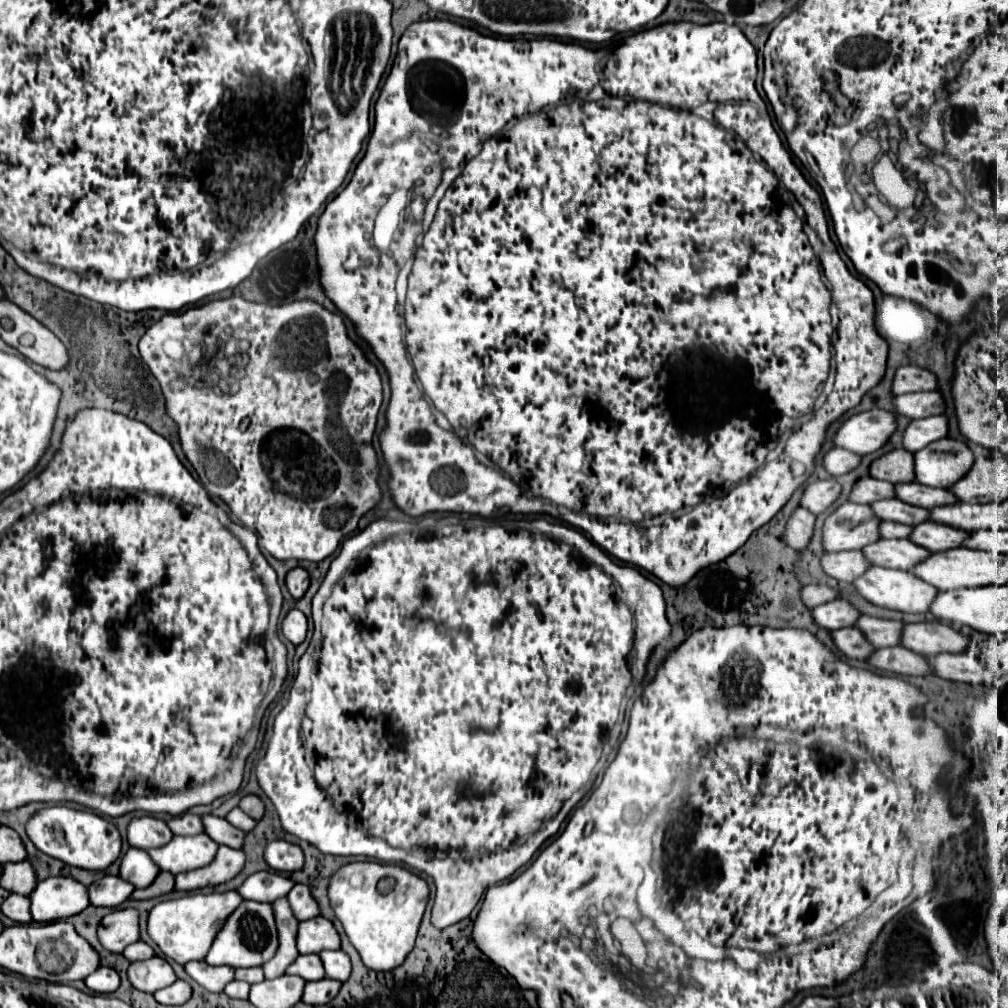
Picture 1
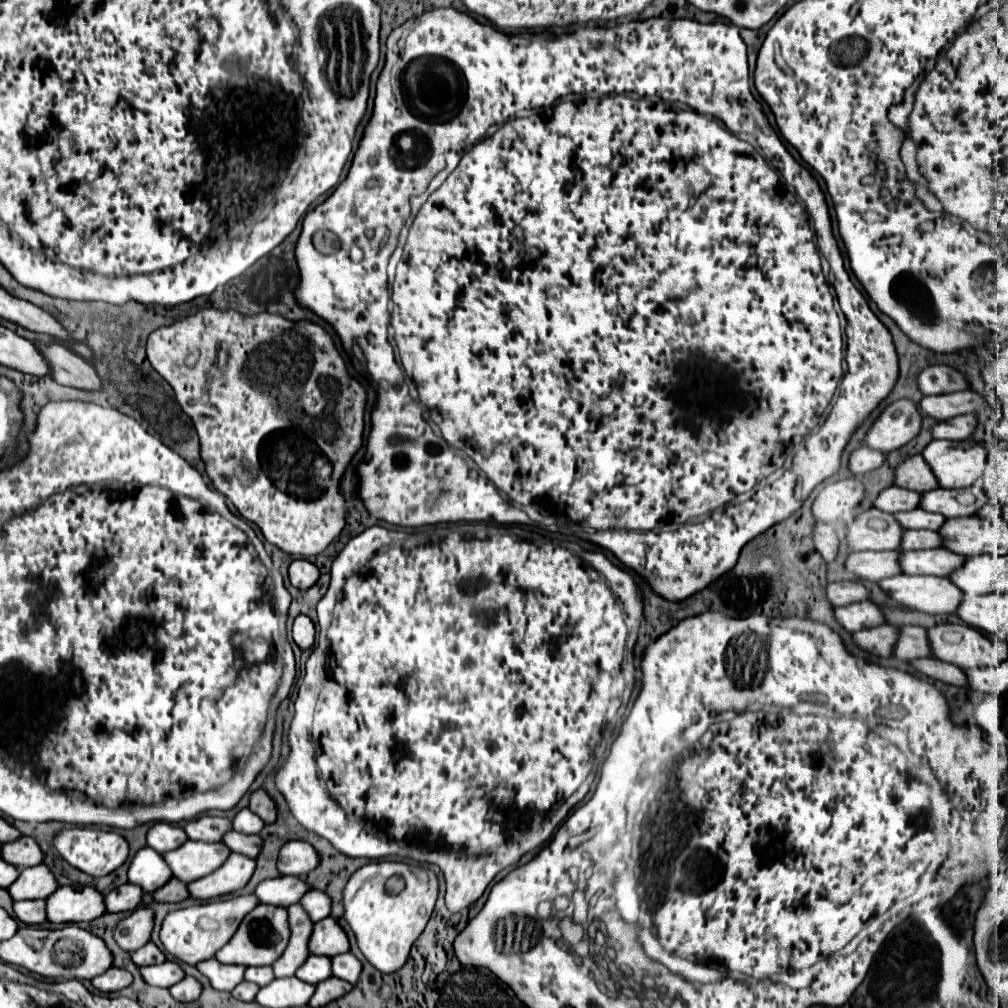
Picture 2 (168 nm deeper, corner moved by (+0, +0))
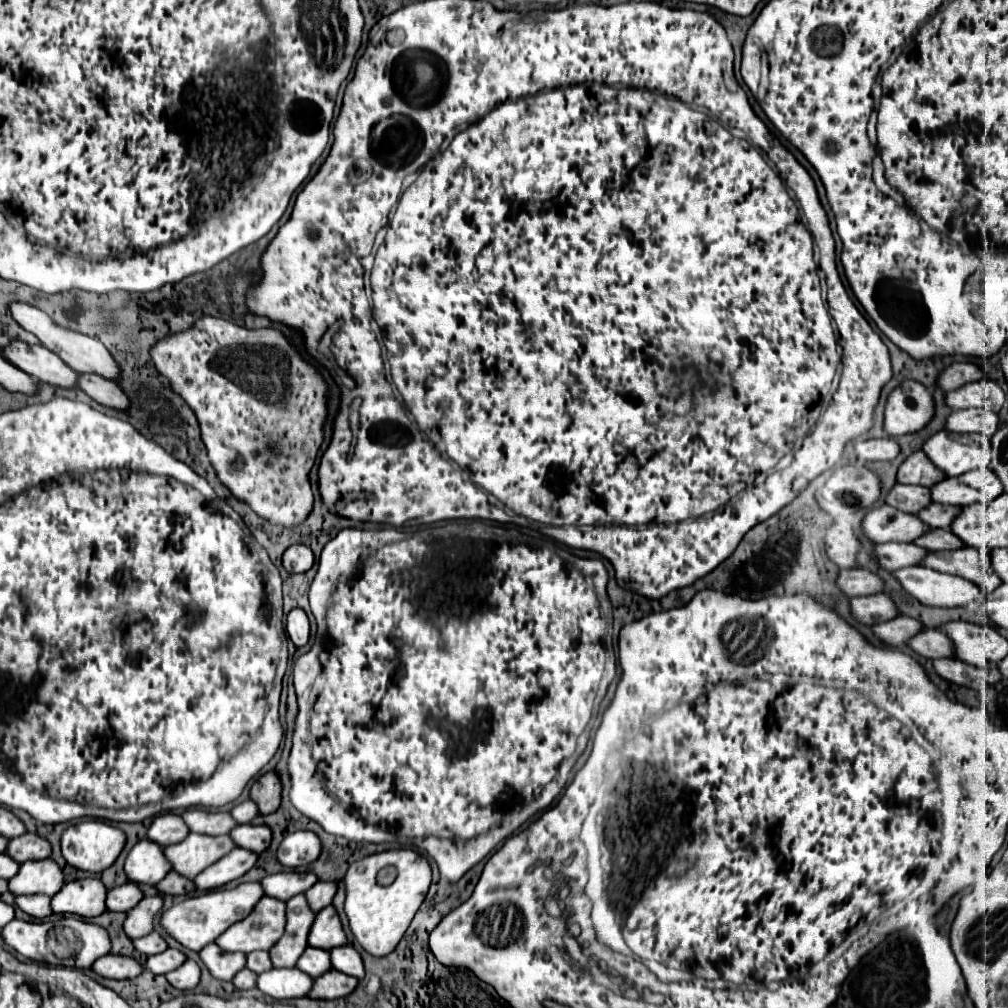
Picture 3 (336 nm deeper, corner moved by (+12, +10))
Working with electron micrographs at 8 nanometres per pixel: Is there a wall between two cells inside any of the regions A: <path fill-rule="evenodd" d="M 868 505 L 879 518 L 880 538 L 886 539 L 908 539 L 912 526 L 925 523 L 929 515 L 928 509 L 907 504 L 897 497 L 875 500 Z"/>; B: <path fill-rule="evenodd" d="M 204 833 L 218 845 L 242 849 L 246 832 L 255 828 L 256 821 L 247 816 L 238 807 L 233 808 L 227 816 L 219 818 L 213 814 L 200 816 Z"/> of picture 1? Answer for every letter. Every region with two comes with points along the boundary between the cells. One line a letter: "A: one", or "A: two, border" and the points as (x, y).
A: two, border (879, 521), (887, 519), (911, 526)
B: two, border (225, 817), (231, 824), (245, 833)

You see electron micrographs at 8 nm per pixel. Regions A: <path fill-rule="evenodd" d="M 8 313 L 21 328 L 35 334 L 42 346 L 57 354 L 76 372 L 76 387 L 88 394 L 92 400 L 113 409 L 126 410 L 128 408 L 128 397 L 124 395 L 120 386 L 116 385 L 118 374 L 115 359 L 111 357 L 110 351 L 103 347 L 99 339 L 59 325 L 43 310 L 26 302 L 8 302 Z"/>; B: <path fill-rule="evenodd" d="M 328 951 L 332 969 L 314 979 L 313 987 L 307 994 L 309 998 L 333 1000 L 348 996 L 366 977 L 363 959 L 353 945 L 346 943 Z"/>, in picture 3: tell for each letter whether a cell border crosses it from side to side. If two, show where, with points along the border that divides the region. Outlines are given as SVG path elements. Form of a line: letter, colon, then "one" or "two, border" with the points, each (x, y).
A: two, border (76, 373), (78, 371), (99, 373), (115, 381)
B: two, border (332, 969), (337, 969), (360, 979)

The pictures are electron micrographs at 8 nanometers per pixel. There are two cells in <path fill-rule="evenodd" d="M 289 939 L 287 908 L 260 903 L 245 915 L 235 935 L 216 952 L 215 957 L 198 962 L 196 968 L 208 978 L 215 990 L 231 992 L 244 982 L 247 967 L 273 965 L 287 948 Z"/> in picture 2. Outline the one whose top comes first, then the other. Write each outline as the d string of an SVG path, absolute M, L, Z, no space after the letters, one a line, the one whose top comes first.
M258 904L245 915L235 935L215 954L215 959L227 965L246 967L269 966L279 959L290 939L288 910L280 906Z
M209 958L198 962L196 968L208 978L215 990L231 992L235 986L244 982L247 967L243 965L227 965L220 960Z

